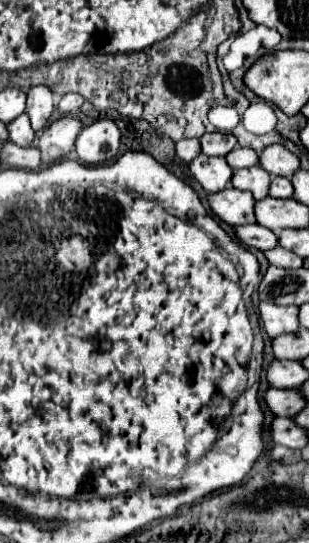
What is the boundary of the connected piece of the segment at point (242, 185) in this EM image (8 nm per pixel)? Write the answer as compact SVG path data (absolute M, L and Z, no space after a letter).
M261 166L235 170L235 172L233 172L233 180L231 180L231 184L233 184L235 188L253 192L255 200L263 200L263 198L269 194L269 182L271 182L271 176L269 176L267 170L263 170Z

